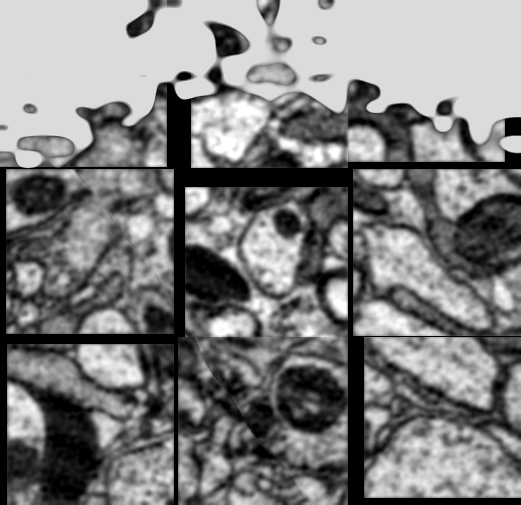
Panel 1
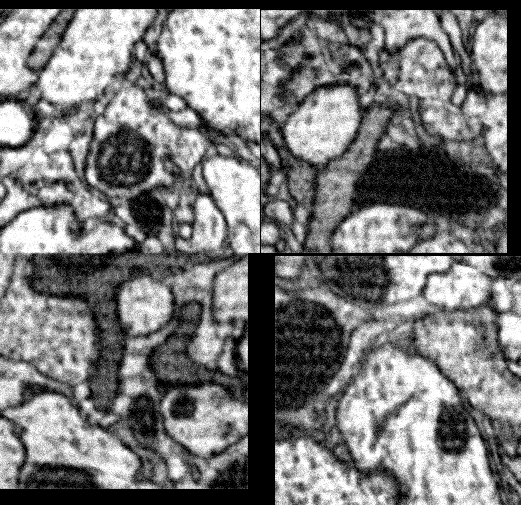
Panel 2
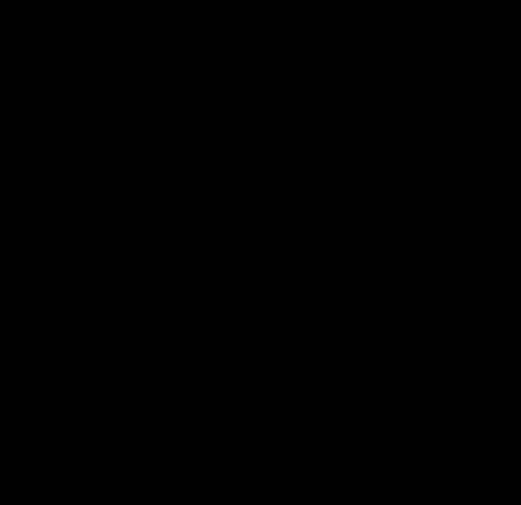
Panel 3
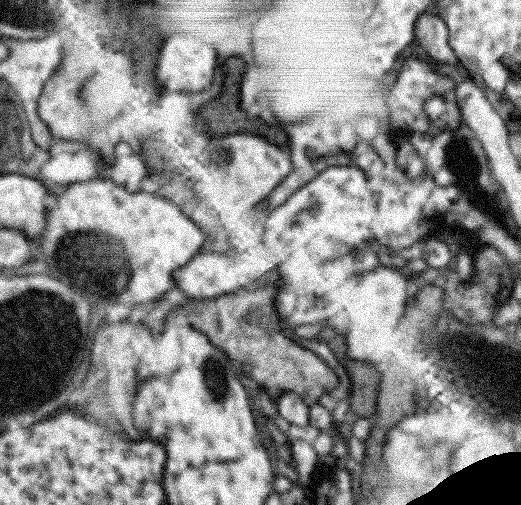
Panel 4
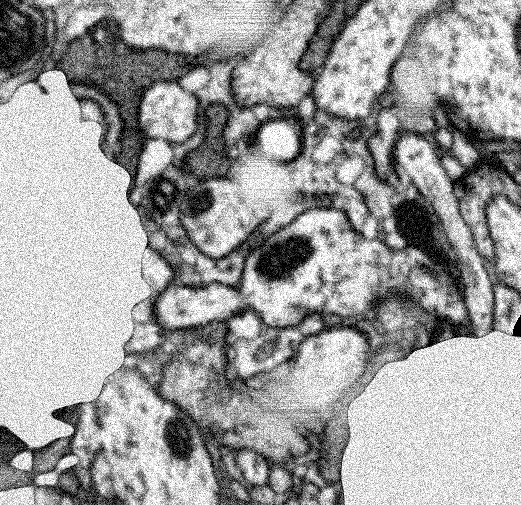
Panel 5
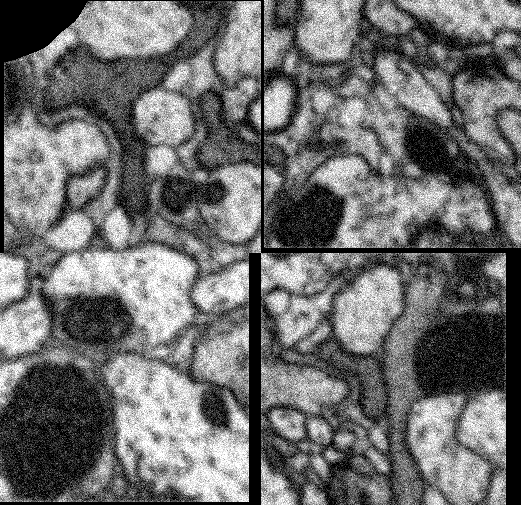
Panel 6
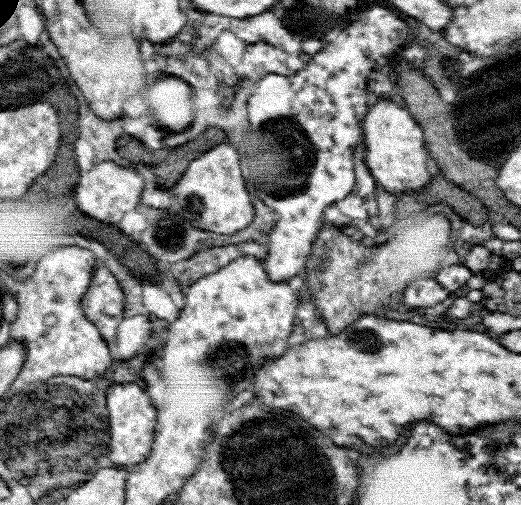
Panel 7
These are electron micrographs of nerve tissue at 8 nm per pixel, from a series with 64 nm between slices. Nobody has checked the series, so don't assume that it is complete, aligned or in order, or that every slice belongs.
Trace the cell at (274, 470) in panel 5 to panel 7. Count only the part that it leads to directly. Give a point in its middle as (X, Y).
(452, 276)

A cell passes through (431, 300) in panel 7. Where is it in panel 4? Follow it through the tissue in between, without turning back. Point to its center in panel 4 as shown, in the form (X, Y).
(292, 407)

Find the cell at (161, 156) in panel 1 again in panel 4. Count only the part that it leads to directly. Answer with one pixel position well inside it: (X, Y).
(207, 276)

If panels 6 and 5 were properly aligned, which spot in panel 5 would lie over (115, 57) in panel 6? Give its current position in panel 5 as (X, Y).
(146, 41)

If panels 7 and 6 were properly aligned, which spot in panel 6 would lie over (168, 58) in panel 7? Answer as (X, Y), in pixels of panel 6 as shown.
(308, 68)

